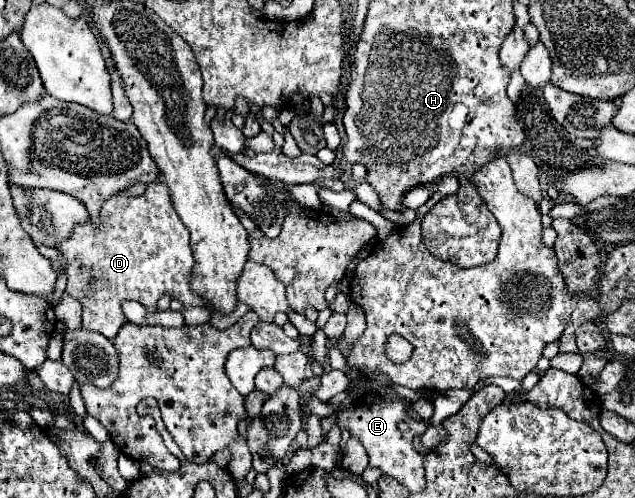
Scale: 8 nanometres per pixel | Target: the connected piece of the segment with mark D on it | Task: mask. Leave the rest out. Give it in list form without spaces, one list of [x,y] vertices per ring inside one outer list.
[[[164,183],[148,185],[140,197],[116,193],[100,209],[100,227],[94,231],[92,223],[78,225],[72,237],[58,245],[58,251],[66,259],[66,291],[82,303],[82,329],[86,331],[114,339],[126,323],[120,309],[124,299],[136,299],[148,309],[156,309],[158,297],[170,293],[170,297],[182,301],[186,307],[202,305],[202,299],[188,287],[194,265],[188,229],[174,213],[170,189]]]

